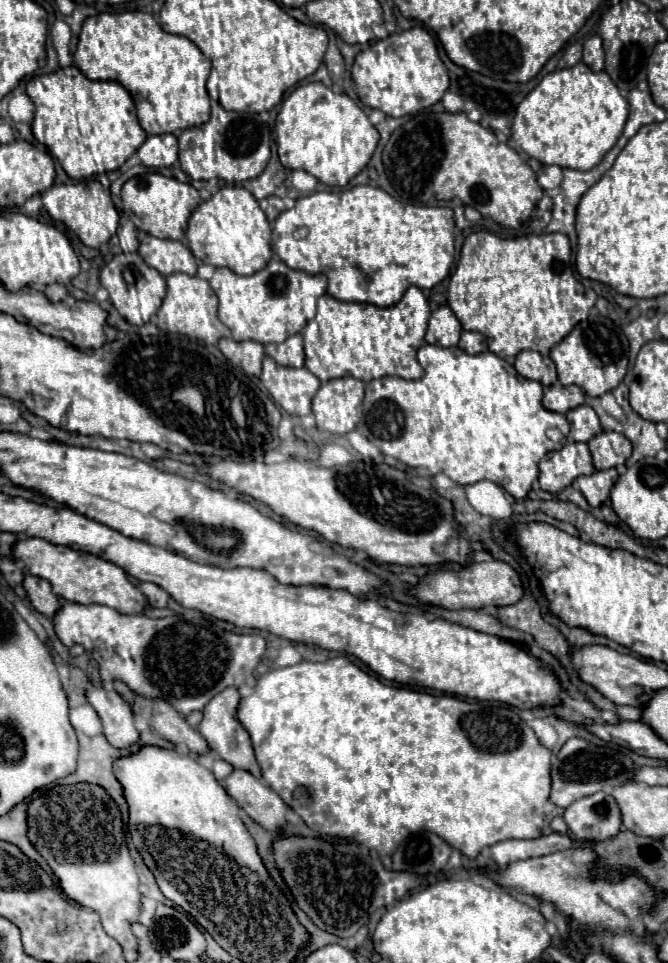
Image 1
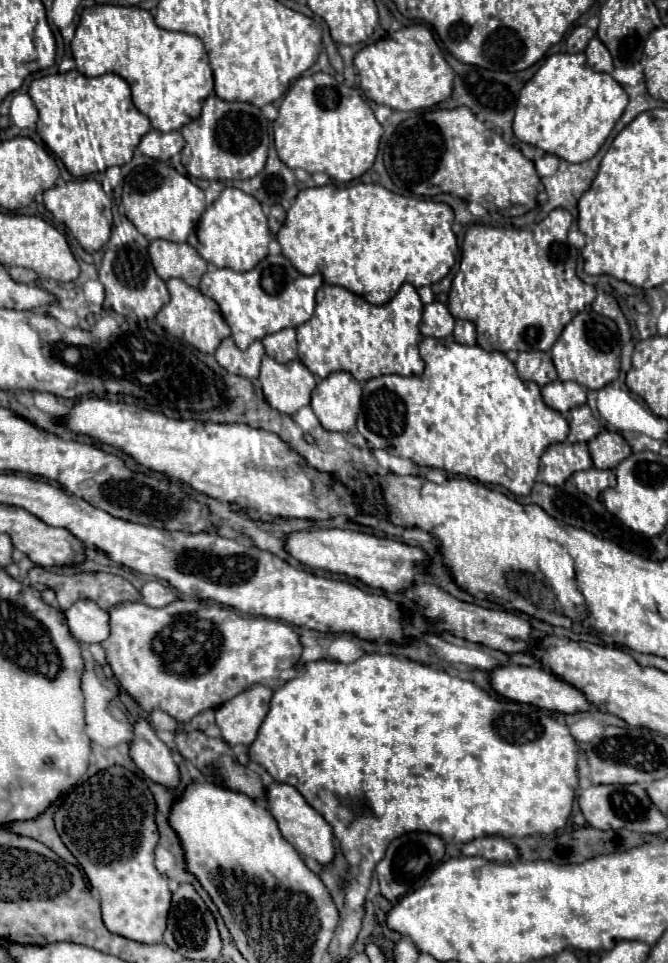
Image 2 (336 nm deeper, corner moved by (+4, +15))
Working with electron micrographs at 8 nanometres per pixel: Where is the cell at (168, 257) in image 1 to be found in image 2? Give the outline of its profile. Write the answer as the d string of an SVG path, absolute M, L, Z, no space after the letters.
M154 239L150 241L148 255L156 273L164 281L168 281L170 277L178 277L192 287L198 287L200 277L206 273L208 267L198 251L188 243Z

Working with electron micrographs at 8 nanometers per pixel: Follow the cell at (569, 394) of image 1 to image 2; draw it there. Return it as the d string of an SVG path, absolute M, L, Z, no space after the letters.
M552 381L542 387L542 399L548 407L564 413L586 403L586 389L574 381Z

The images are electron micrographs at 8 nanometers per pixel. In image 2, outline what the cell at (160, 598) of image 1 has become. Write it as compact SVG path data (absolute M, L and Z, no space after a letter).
M148 581L142 587L140 595L142 595L142 601L146 605L150 605L150 607L164 607L164 605L168 605L168 603L172 603L176 599L172 589L168 585L160 583L160 581Z

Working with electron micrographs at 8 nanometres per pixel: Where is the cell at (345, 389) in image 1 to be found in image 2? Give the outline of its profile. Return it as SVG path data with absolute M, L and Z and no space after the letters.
M346 371L330 373L312 391L312 409L328 431L354 431L362 409L362 385Z

